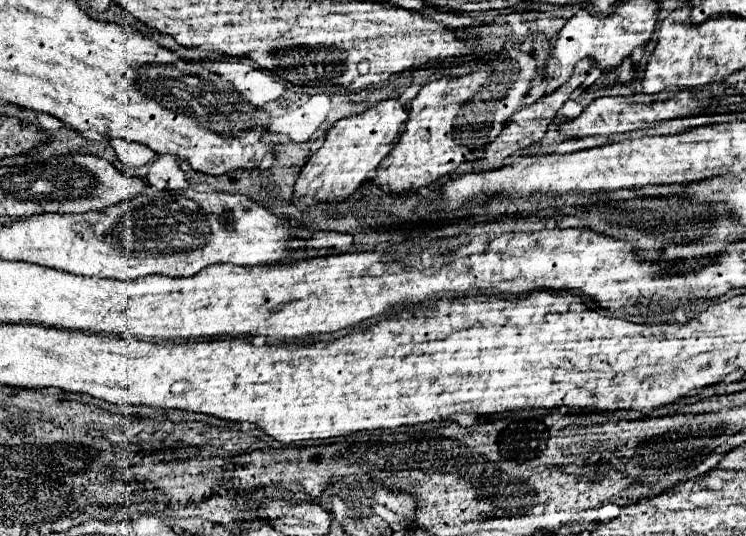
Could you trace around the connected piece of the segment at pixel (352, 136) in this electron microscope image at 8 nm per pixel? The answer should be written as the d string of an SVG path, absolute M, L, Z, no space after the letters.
M393 97L375 103L371 109L359 115L339 119L327 131L323 145L309 157L309 161L301 169L299 179L295 183L293 203L297 207L307 207L319 201L339 201L351 195L369 177L369 173L377 169L377 165L391 151L391 147L395 147L407 117L409 111L399 103L399 97Z

